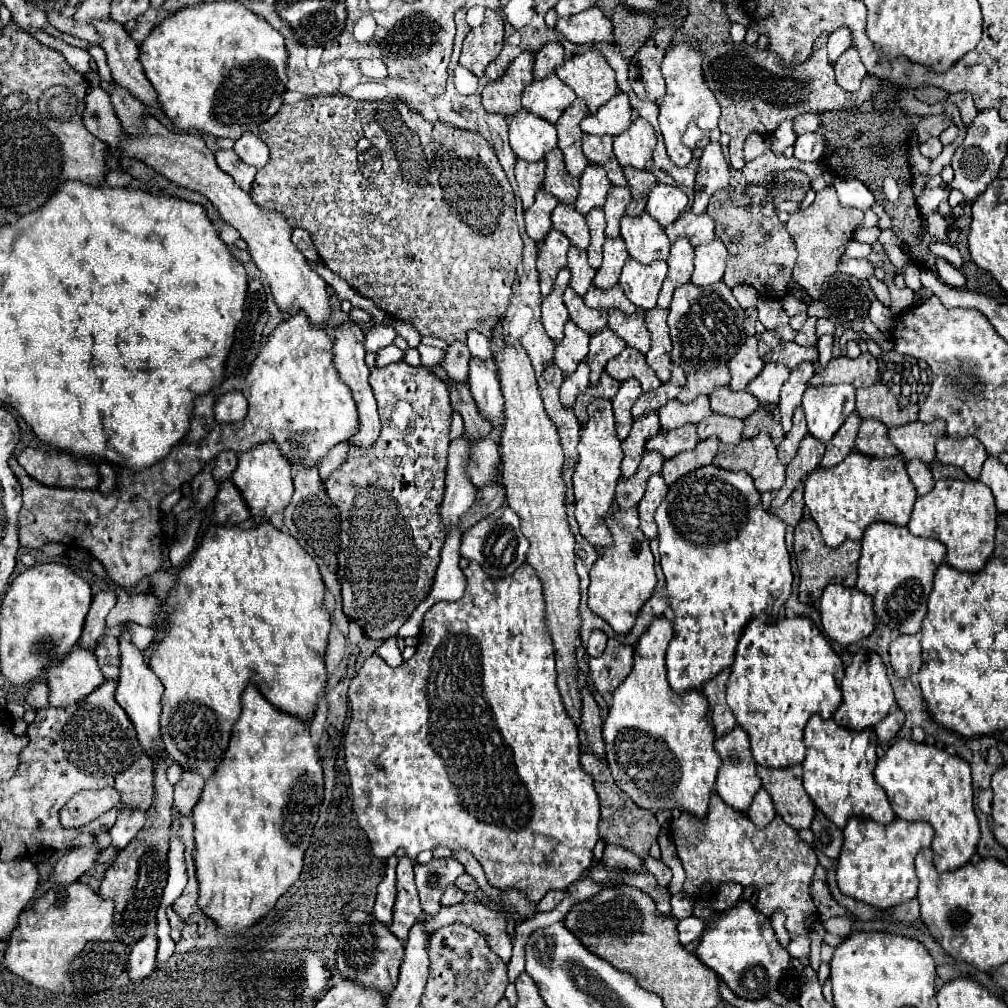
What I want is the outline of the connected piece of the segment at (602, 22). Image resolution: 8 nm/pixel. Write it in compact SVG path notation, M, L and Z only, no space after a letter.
M591 7L577 15L559 17L555 29L571 43L599 43L611 41L613 25L599 7Z

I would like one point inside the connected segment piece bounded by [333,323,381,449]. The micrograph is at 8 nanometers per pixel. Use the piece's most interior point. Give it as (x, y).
(349, 353)

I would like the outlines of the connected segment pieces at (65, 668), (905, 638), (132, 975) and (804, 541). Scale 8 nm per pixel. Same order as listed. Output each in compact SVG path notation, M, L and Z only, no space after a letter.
M83 647L71 649L71 653L61 663L49 667L45 671L45 679L49 685L51 707L65 707L77 703L105 681L99 671L95 653Z
M899 635L889 647L891 667L897 677L911 677L921 667L921 643L917 635Z
M145 935L137 945L131 947L131 953L127 957L127 975L133 983L143 981L149 977L157 963L155 963L155 953L157 953L157 937L155 935Z
M805 515L797 527L795 527L795 557L797 557L797 567L799 567L799 575L801 575L801 583L799 583L799 601L801 603L815 603L825 585L829 583L841 583L847 587L853 587L857 581L857 561L861 555L861 541L845 541L843 545L831 549L823 543L821 533L817 523Z

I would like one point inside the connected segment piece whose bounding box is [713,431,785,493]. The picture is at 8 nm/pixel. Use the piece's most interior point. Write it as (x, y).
(758, 456)

